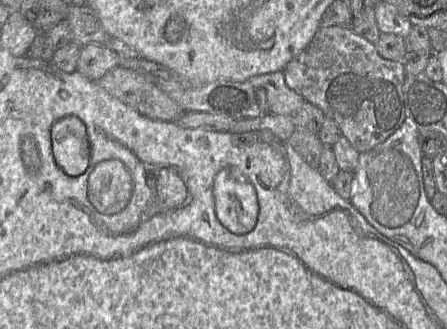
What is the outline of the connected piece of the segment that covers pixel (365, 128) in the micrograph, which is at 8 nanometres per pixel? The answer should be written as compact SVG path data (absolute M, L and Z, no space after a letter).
M320 27L310 44L283 70L286 85L332 118L359 153L384 142L404 122L405 66L382 58L368 40L350 27Z

